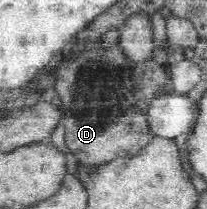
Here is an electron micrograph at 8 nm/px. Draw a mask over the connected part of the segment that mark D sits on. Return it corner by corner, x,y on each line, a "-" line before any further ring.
120,42
112,47
103,47
100,43
89,46
78,53
70,64
61,67
53,83
61,108
62,121
66,128
64,140
78,161
100,165
115,157
132,157
141,153
154,138
150,132
146,117
149,104
161,95
171,93
173,82
163,65
155,61
131,61

